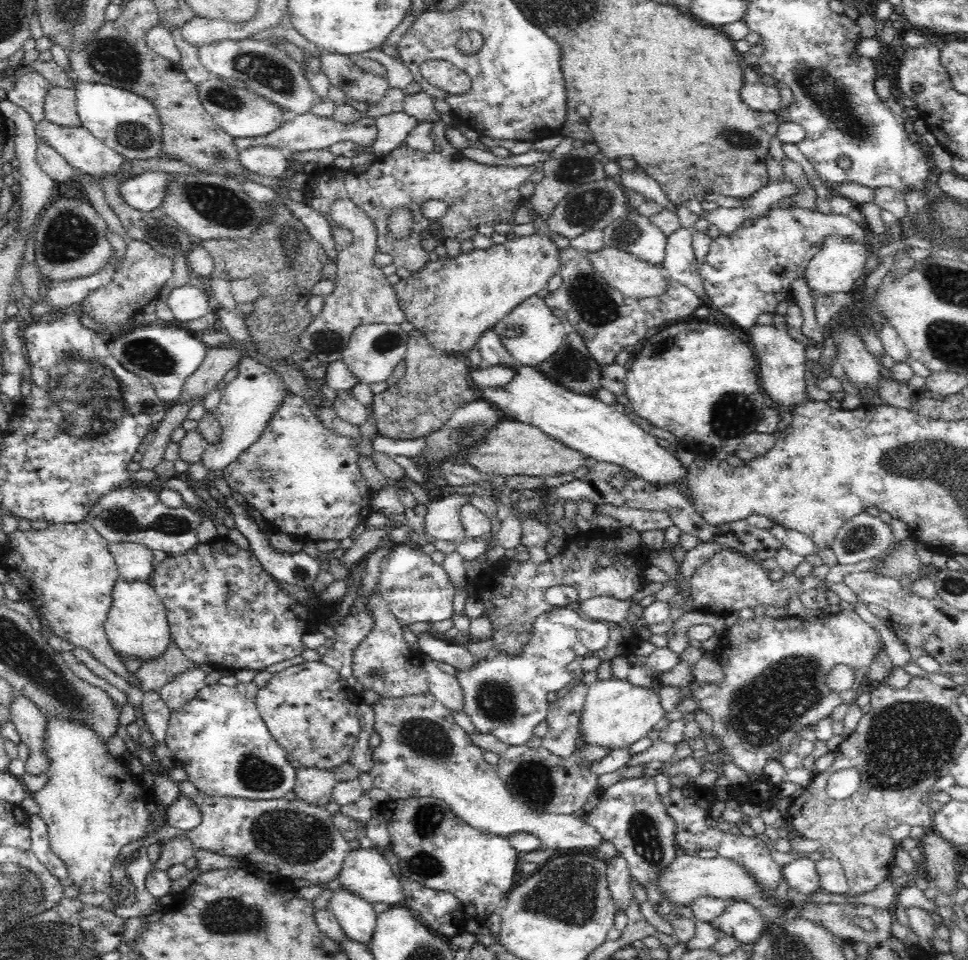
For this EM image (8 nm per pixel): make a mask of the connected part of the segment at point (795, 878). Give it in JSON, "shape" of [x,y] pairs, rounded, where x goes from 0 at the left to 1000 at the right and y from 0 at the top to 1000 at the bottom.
{"shape":[[[836,893],[819,896],[808,903],[815,925],[832,932],[848,929],[847,910],[843,907],[843,899]]]}

